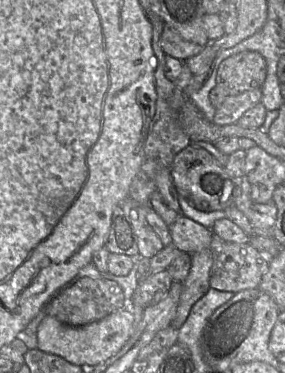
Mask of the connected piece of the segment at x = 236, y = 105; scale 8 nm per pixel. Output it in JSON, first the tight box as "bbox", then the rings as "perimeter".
{"bbox":[213,88,261,126],"perimeter":[[[255,88],[234,96],[227,96],[224,102],[215,110],[213,123],[224,126],[236,124],[238,119],[250,108],[260,103],[261,88]]]}

